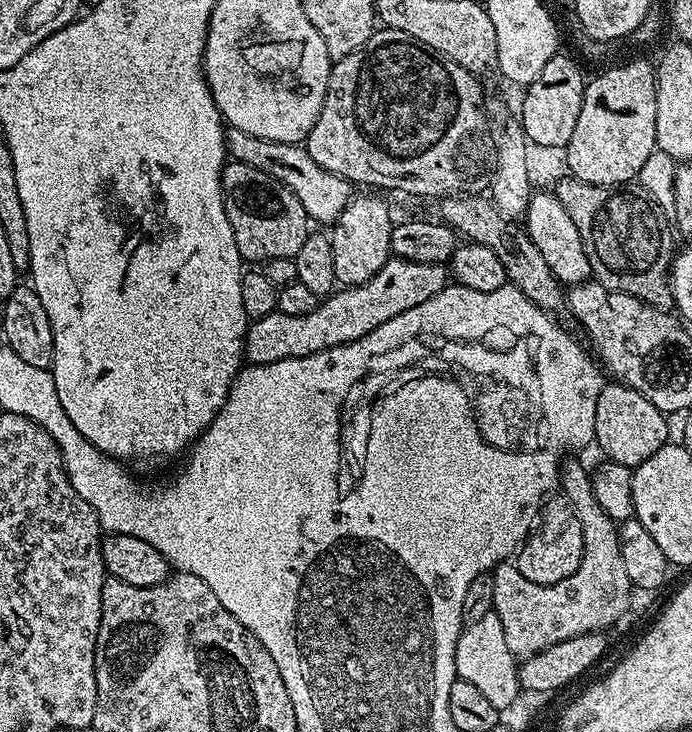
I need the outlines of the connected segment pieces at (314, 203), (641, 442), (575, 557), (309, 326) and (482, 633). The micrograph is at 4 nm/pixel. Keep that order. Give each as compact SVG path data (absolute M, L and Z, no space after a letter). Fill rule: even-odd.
M228 128L226 132L226 152L233 161L254 166L254 170L262 170L262 174L270 174L286 190L290 190L302 202L309 221L325 226L336 223L346 205L354 199L354 186L348 180L343 180L338 174L330 174L310 158L307 147L303 143L283 144L270 142L266 138L258 138L254 134L246 134L246 130Z
M605 383L602 394L598 394L598 410L594 410L595 447L600 447L608 455L605 457L611 463L621 464L634 470L639 464L646 462L646 458L650 458L650 454L658 454L658 450L669 443L668 420L669 417L660 412L658 406L654 406L654 402L647 400L643 394L631 388L629 384Z
M567 498L549 499L539 517L534 535L520 545L514 563L516 569L535 584L557 584L578 570L584 553L582 522L574 505ZM540 528L540 529L539 529ZM536 536L536 537L535 537Z
M389 258L374 278L333 291L309 312L282 314L277 310L266 314L266 318L251 321L244 334L244 360L249 365L282 362L286 358L313 356L327 348L358 342L358 338L366 338L366 334L378 330L378 326L388 325L392 318L414 310L414 306L422 306L422 302L430 302L434 294L449 284L450 272L445 265Z
M490 611L473 624L465 623L460 629L460 637L454 650L454 666L457 677L485 696L495 708L509 706L521 690L518 657L506 646L506 630L502 630L502 621L496 612Z

